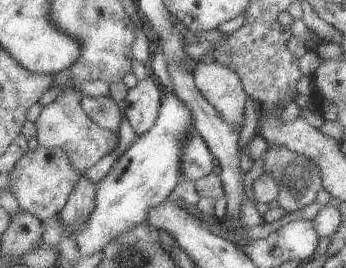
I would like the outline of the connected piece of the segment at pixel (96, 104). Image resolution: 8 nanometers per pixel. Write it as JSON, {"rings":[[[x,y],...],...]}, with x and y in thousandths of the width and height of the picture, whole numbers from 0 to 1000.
{"rings":[[[243,358],[240,396],[289,474],[341,493],[353,466],[353,418],[344,384],[324,358]]]}

